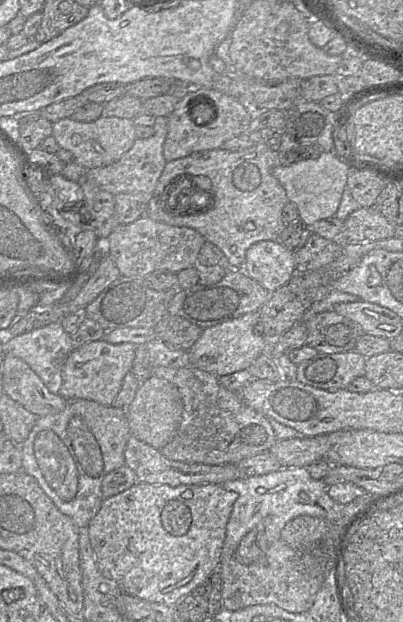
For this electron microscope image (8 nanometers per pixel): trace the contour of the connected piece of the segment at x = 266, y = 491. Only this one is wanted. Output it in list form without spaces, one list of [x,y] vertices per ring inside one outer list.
[[[306,467],[282,468],[266,475],[227,481],[221,486],[238,494],[226,527],[222,559],[234,557],[241,540],[261,521],[270,543],[280,540],[285,525],[298,516],[322,518],[339,527],[344,525],[341,521],[344,505],[335,502],[328,494],[329,486],[323,480],[313,479]]]

